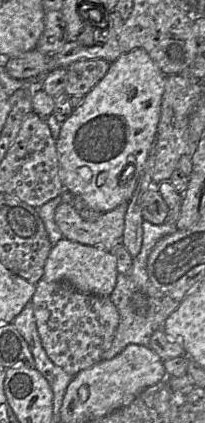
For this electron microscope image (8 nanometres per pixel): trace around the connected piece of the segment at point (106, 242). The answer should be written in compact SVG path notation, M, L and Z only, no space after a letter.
M62 202L55 210L55 223L64 238L82 245L112 251L122 243L124 219L129 203L103 213L96 221L85 221L68 202Z

